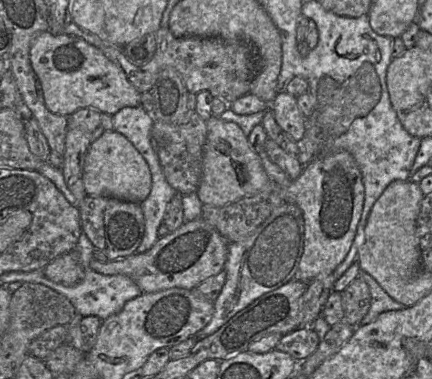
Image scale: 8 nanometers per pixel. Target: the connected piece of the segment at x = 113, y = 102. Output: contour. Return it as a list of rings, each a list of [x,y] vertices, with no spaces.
[[[41,32],[31,42],[30,63],[40,83],[44,104],[52,113],[68,117],[79,109],[92,108],[113,115],[124,107],[136,107],[141,103],[141,93],[130,83],[124,71],[83,38]]]

